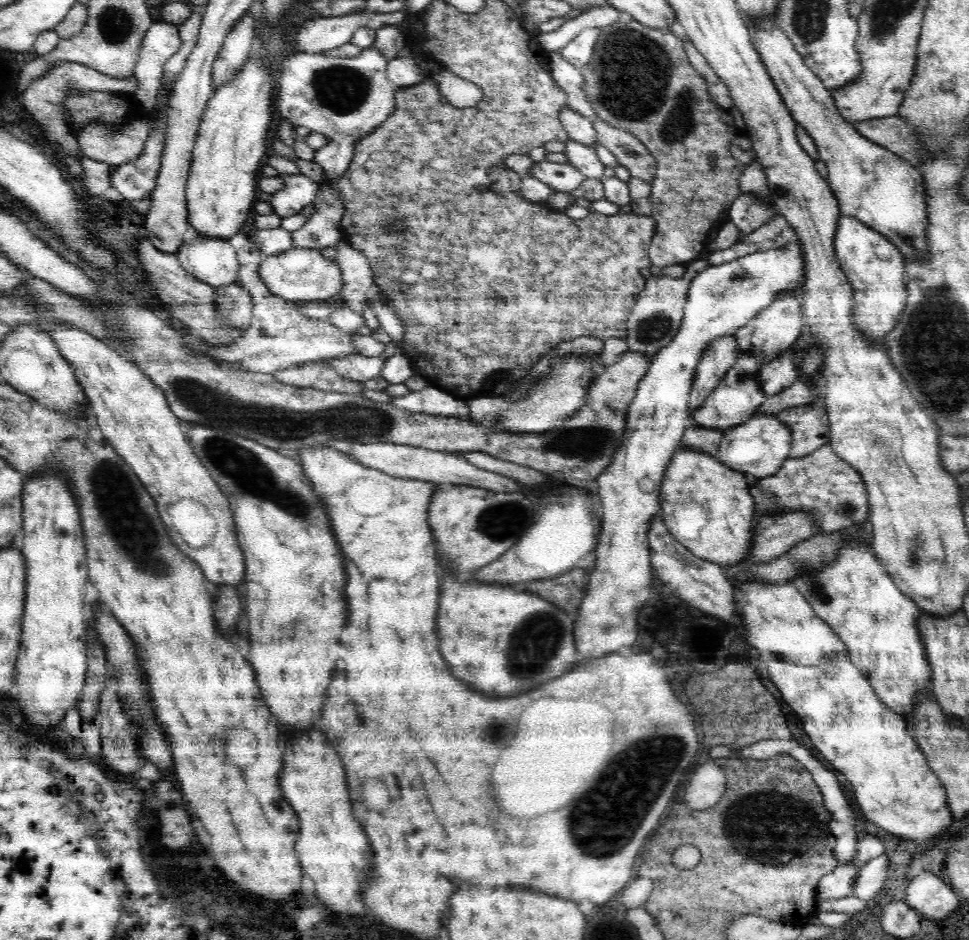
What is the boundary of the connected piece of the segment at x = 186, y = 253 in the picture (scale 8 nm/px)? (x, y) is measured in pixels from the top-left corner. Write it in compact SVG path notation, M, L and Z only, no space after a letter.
M197 232L192 243L182 245L175 255L190 274L213 288L236 284L239 280L238 253L228 239L216 239Z

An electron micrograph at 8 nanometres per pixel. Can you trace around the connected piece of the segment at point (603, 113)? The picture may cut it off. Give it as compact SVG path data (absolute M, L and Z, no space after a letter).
M628 17L602 27L601 31L602 34L600 34L600 38L598 38L598 42L594 47L592 58L590 58L590 64L586 64L584 68L580 69L580 71L582 71L582 78L585 80L583 90L586 91L588 100L592 103L594 111L598 113L598 117L604 122L612 125L614 128L625 130L636 136L636 138L641 140L646 145L646 148L655 156L658 166L654 179L651 180L650 199L652 199L652 208L654 210L651 216L654 217L656 228L648 250L649 259L653 266L660 268L668 266L669 264L686 266L691 261L698 260L701 254L709 249L711 244L709 238L720 225L718 216L724 212L728 213L731 204L738 196L740 196L740 176L742 176L742 168L744 168L745 164L737 161L736 157L732 156L732 153L730 153L730 147L728 147L736 140L736 136L741 133L740 129L734 123L734 119L731 115L728 114L728 110L723 109L718 103L714 103L712 95L708 92L708 84L688 62L683 48L685 40L680 39L680 37L677 37L673 32L646 27L646 25L642 25L642 23L638 23L638 21Z

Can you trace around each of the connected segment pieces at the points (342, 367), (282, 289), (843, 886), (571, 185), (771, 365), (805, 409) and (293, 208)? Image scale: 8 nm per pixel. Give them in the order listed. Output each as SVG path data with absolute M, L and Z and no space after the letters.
M389 352L377 358L366 358L366 356L354 354L340 359L331 359L324 362L324 364L336 369L340 375L348 380L364 382L364 380L380 377L382 368L384 368L389 358Z
M294 247L286 252L265 255L258 266L258 275L265 282L270 292L283 300L304 300L308 298L308 303L316 300L326 300L326 298L335 298L342 293L344 284L342 282L342 271L338 263L330 258L326 258L320 249Z
M839 864L832 872L822 876L817 886L817 900L830 900L852 896L853 882L860 866Z
M546 159L542 162L534 162L529 176L548 184L556 192L569 193L576 190L585 178L584 174L570 163L558 164Z
M787 350L776 360L767 362L760 368L760 387L767 395L775 395L792 386L800 379L800 365L797 354Z
M821 404L786 408L776 415L791 431L788 457L802 458L829 444L829 419Z
M300 171L290 176L279 174L279 178L284 181L284 186L282 190L272 194L270 205L272 205L273 212L279 214L283 219L294 216L316 200L319 183L310 180Z

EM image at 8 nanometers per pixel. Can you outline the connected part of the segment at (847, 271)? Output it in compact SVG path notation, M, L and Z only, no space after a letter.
M846 215L838 219L833 245L836 260L854 289L855 326L862 335L885 344L885 334L898 324L908 298L904 255L880 232Z

